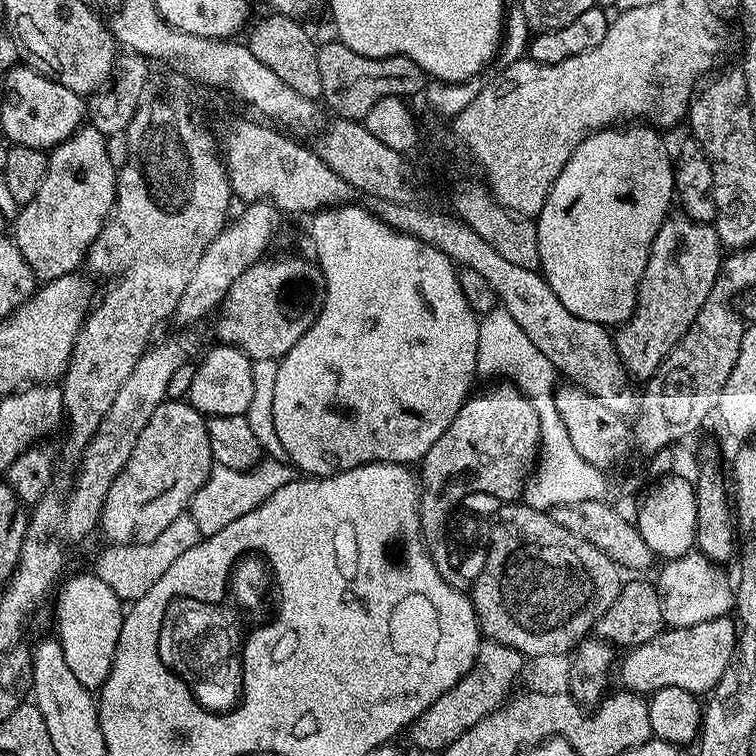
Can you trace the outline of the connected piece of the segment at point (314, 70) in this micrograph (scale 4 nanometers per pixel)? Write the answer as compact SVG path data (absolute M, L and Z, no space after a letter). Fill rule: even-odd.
M268 14L265 20L260 20L256 24L256 29L246 37L248 49L254 54L254 58L258 58L258 62L262 62L262 66L270 66L270 70L274 70L274 74L278 74L278 78L282 78L282 82L286 82L286 86L290 86L290 90L302 94L302 98L310 98L319 101L322 97L322 77L318 75L318 47L317 41L312 41L312 36L303 28L299 19L291 16L282 16L279 14Z

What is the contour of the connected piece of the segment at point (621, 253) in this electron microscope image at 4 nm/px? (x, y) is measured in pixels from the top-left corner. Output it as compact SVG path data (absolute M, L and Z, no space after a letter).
M609 126L586 137L572 160L566 162L562 174L558 174L540 215L535 217L539 271L550 290L558 294L558 302L570 314L605 326L619 326L632 317L648 251L658 230L669 219L668 207L676 192L674 160L668 157L668 148L660 141L661 133L652 126L632 127L636 126Z

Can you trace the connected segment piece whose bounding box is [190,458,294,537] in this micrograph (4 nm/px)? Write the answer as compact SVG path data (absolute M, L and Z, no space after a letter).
M266 458L255 468L246 471L232 470L229 467L213 465L208 480L196 491L190 501L190 515L198 528L199 535L213 536L236 521L242 514L256 509L275 490L293 479L293 469L285 462Z

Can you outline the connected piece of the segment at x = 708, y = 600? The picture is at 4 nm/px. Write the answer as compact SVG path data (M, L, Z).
M700 551L687 552L676 560L663 565L660 577L654 580L660 594L660 613L664 615L664 624L668 628L685 628L698 622L708 622L719 616L727 616L733 611L736 602L734 584L728 581L725 569L721 565L707 560Z

